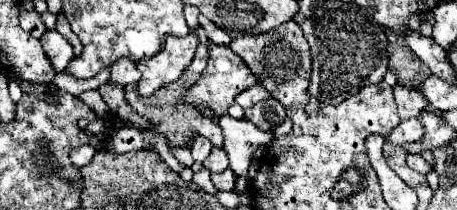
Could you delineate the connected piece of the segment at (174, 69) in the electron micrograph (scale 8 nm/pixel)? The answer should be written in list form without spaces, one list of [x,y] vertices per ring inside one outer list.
[[[191,32],[185,38],[167,38],[163,50],[149,58],[137,62],[139,72],[143,74],[137,82],[141,96],[151,96],[155,90],[175,82],[191,64],[197,50],[197,36]]]

